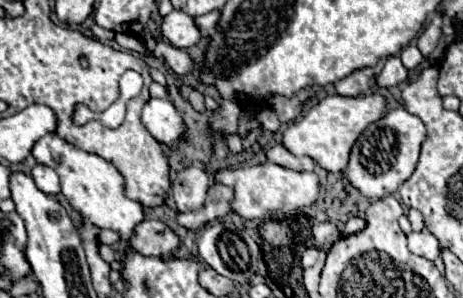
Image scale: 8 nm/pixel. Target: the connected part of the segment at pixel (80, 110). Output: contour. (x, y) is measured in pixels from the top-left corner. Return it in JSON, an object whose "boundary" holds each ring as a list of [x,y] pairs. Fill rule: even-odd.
{"boundary":[[[77,103],[71,119],[73,119],[73,123],[75,123],[75,125],[85,125],[85,123],[89,123],[91,119],[95,119],[95,113],[93,113],[93,111],[91,111],[87,105]]]}

